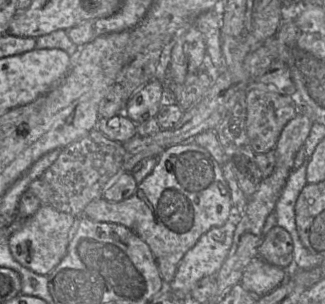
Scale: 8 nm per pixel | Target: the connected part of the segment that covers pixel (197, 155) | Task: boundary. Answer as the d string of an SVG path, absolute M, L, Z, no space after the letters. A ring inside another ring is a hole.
M183 142L164 149L152 172L137 185L135 193L120 202L109 202L104 198L91 201L83 216L94 222L121 224L136 233L149 246L164 283L170 283L185 253L211 228L220 227L228 220L231 209L230 188L220 165L211 154L194 142Z

